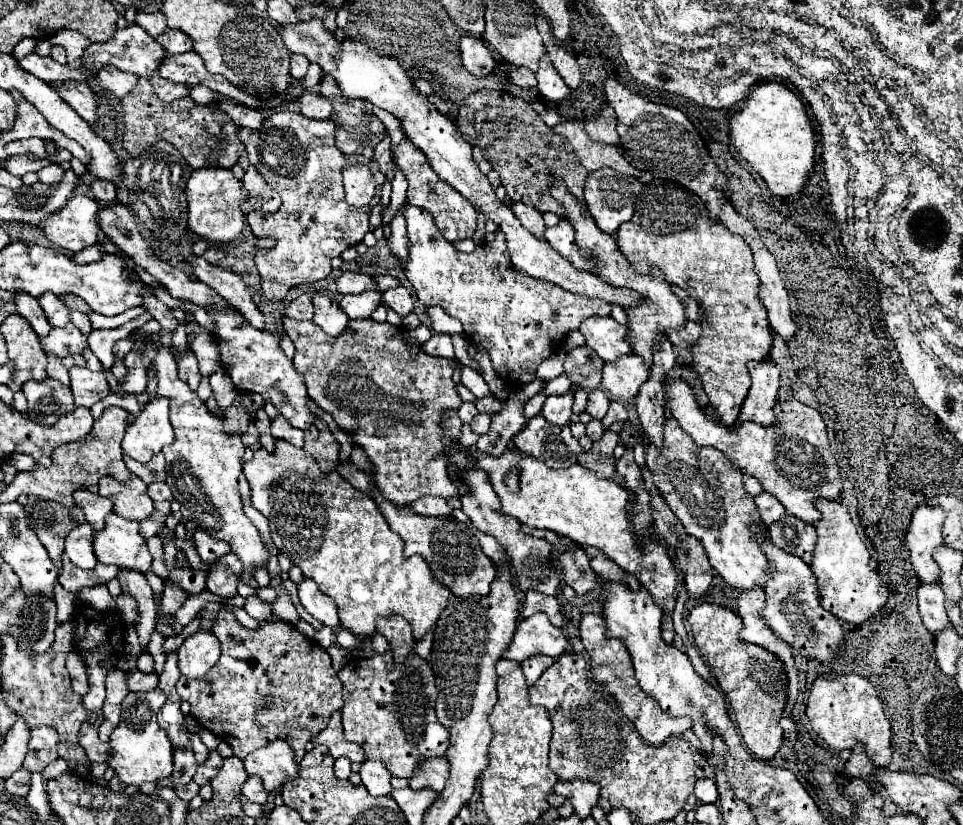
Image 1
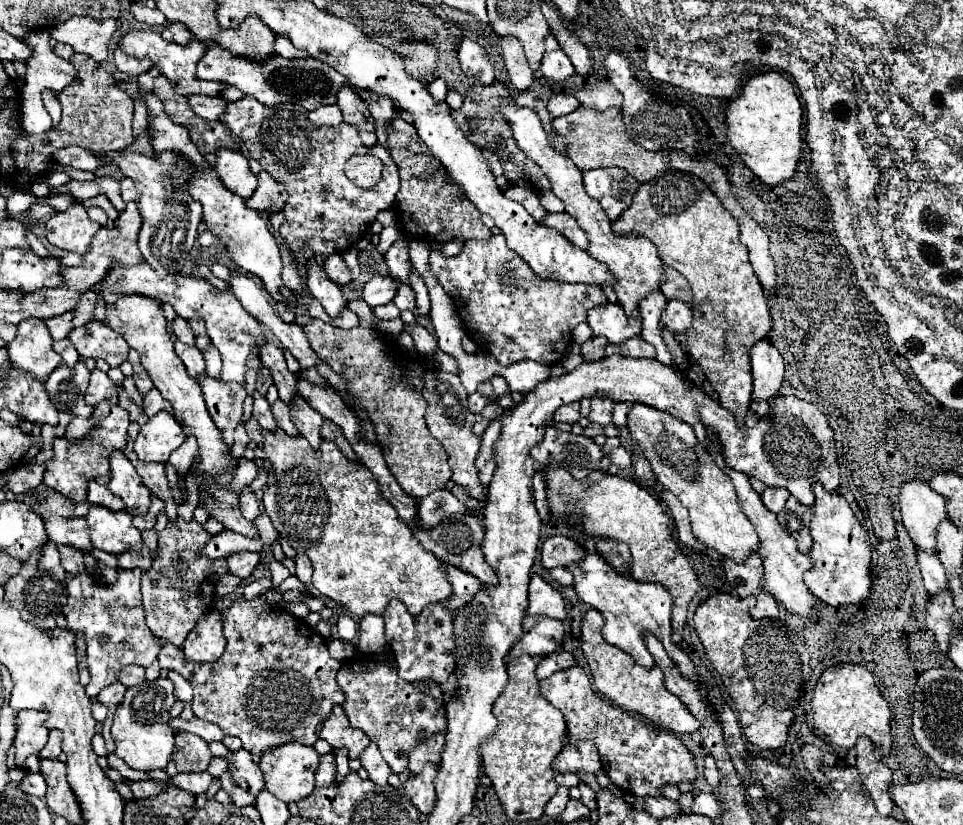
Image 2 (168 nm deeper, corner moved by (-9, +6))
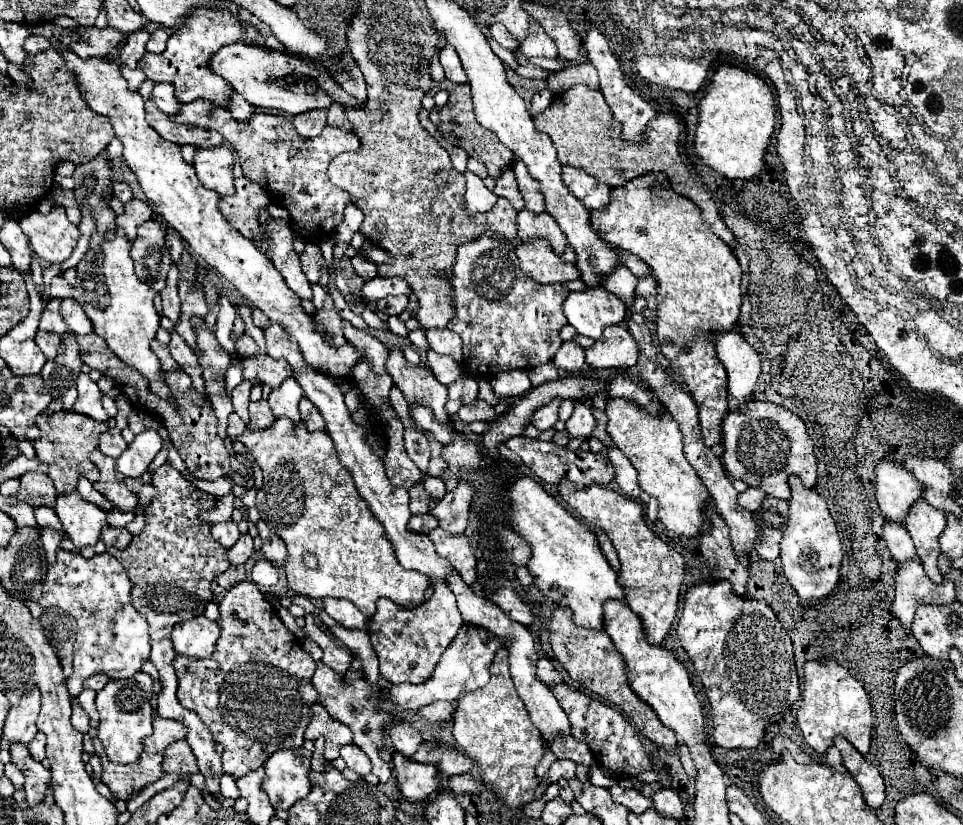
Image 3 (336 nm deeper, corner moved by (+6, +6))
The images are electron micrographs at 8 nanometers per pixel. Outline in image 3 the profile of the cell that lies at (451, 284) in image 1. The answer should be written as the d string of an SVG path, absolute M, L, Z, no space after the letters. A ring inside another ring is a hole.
M480 236L474 242L460 244L450 284L454 286L456 316L448 322L448 328L460 334L462 364L472 376L492 378L504 370L530 370L534 366L548 364L562 346L560 328L566 324L562 302L568 296L568 290L562 284L536 284L536 280L524 276L524 272L520 272L516 250L508 240Z

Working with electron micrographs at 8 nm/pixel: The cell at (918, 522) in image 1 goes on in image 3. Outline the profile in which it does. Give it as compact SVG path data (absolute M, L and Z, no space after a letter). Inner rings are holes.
M892 458L878 460L874 468L874 484L876 502L884 518L896 524L904 522L908 508L924 494L922 484L912 476L912 472L906 470L902 462Z

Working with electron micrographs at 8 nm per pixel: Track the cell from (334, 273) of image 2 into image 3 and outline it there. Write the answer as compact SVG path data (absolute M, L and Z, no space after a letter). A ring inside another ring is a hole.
M306 244L302 256L300 256L300 264L302 264L302 272L306 274L308 282L310 284L316 284L318 278L320 278L320 264L322 264L322 254L320 254L320 248L318 244Z

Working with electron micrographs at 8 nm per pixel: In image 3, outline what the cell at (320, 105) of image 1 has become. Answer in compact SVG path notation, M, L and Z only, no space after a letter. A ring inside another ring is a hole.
M310 110L292 118L296 130L304 138L318 136L326 126L326 110Z

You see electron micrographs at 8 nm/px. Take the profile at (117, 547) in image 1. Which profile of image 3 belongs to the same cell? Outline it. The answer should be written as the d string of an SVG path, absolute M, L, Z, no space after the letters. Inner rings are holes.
M64 492L56 496L54 512L62 522L66 536L80 550L84 546L94 546L100 540L100 532L106 524L106 512L94 504L82 500L78 492Z

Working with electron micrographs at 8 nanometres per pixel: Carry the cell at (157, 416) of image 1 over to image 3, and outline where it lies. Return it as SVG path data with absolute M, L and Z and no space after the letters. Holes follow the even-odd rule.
M146 430L138 434L132 444L128 444L128 448L116 460L116 470L128 478L140 478L148 470L160 448L162 438L154 430Z

